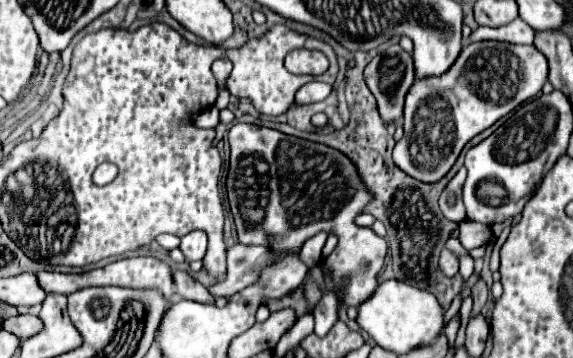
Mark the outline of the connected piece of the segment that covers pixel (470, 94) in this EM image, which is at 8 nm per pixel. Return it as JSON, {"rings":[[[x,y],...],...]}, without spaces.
{"rings":[[[474,42],[464,46],[456,64],[444,76],[428,76],[428,80],[412,84],[404,106],[404,138],[394,146],[396,166],[422,182],[440,180],[468,140],[524,100],[534,98],[546,80],[548,62],[536,46],[508,42]]]}

